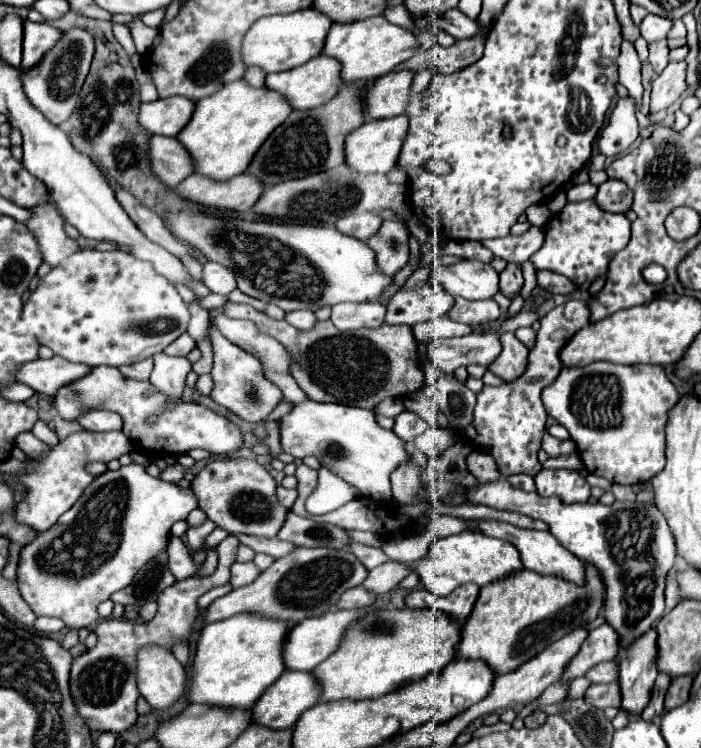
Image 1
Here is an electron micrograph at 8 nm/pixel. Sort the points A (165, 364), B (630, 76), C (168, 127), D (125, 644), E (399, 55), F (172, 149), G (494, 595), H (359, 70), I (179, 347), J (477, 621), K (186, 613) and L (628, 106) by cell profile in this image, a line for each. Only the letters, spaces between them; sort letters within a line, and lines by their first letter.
A
B
C
D K
E H
F
G J
I
L

